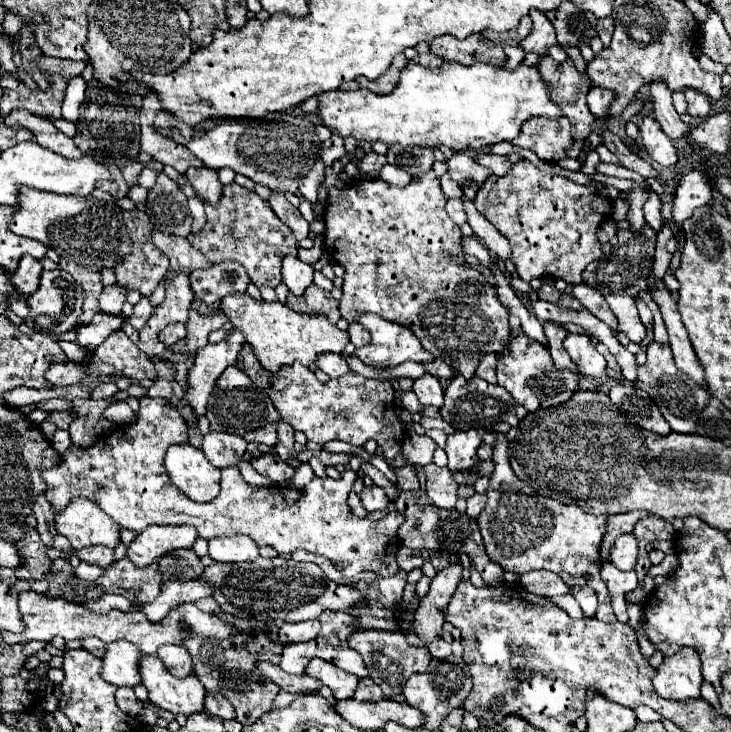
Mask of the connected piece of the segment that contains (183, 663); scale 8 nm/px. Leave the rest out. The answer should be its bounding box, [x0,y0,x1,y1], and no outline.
[157,644,193,678]

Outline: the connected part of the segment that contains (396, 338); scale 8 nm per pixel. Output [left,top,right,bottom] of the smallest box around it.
[355,314,435,368]

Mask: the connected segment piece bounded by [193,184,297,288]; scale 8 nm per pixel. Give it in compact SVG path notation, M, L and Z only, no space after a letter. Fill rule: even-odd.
M237 184L223 186L223 196L219 206L205 206L207 224L203 230L193 238L193 246L203 252L213 264L235 260L239 262L251 282L257 288L269 286L275 288L281 282L281 260L289 254L297 256L297 240L293 238L291 230L275 218L267 200L259 198L255 192L241 188Z

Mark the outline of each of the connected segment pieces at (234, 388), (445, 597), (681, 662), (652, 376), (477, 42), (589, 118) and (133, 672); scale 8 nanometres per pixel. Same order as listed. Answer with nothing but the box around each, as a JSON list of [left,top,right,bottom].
[[205,366,295,460],[415,564,461,644],[653,648,701,700],[635,342,709,434],[429,34,505,66],[539,56,595,138],[101,640,143,688]]

